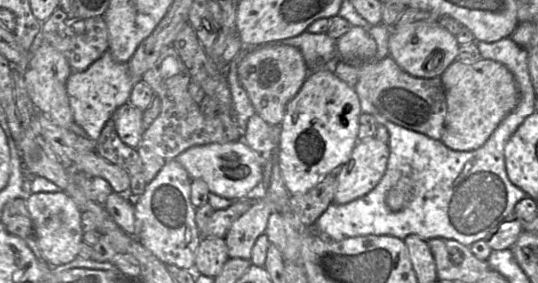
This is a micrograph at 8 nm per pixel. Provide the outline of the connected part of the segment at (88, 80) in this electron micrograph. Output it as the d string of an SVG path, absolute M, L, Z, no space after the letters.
M106 51L85 71L73 71L67 80L66 88L74 122L85 130L90 139L97 141L115 110L129 103L133 86L134 78L129 72L127 63L115 61L110 51Z

